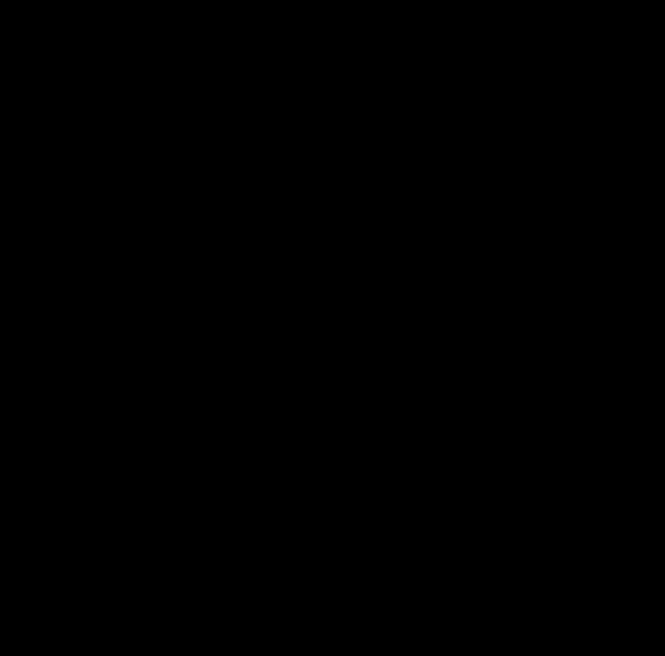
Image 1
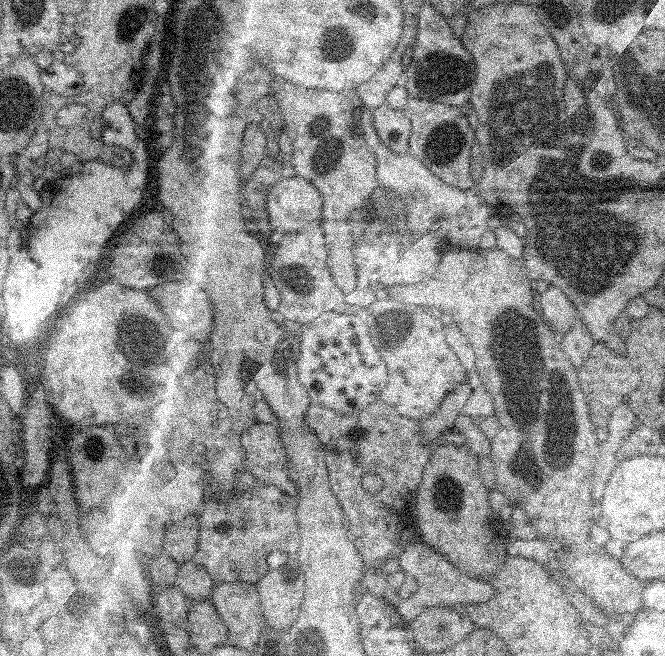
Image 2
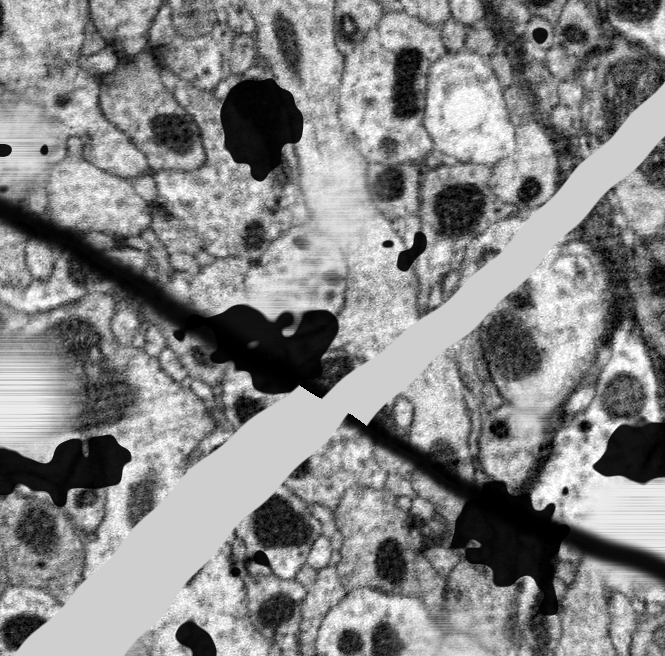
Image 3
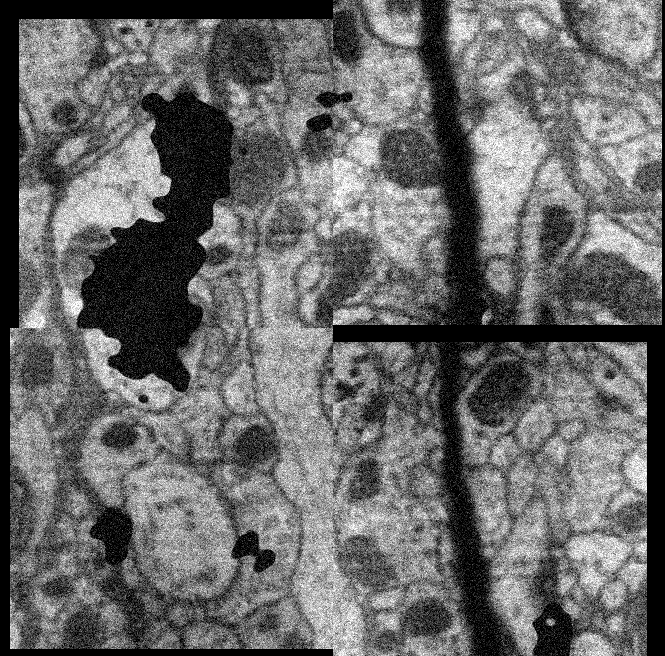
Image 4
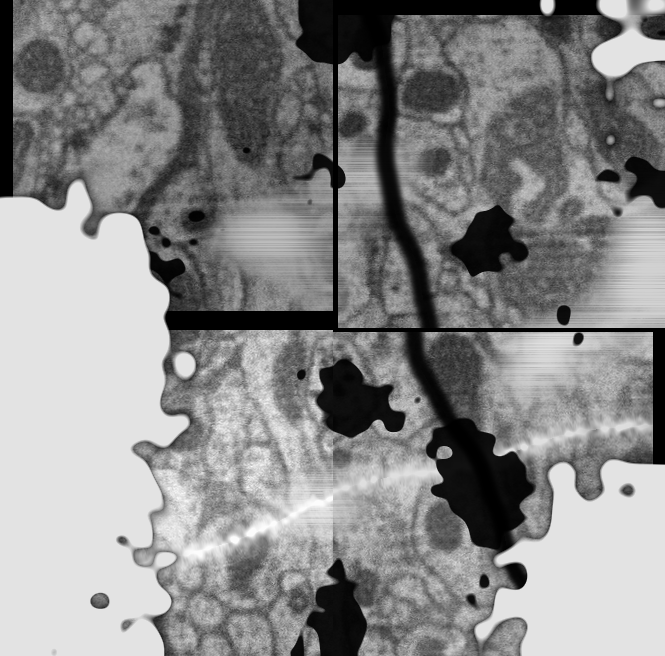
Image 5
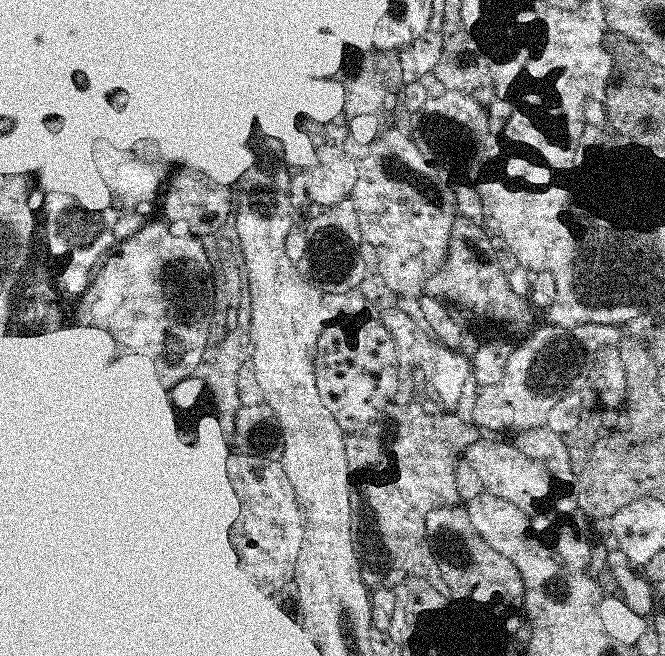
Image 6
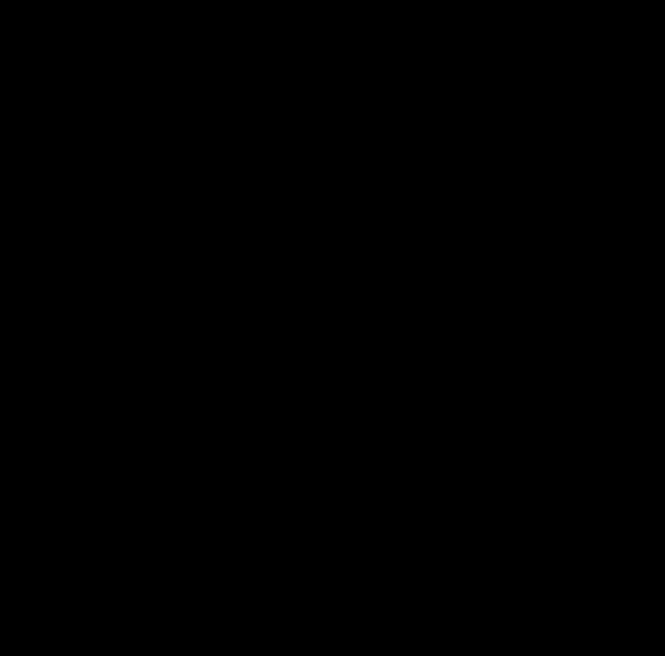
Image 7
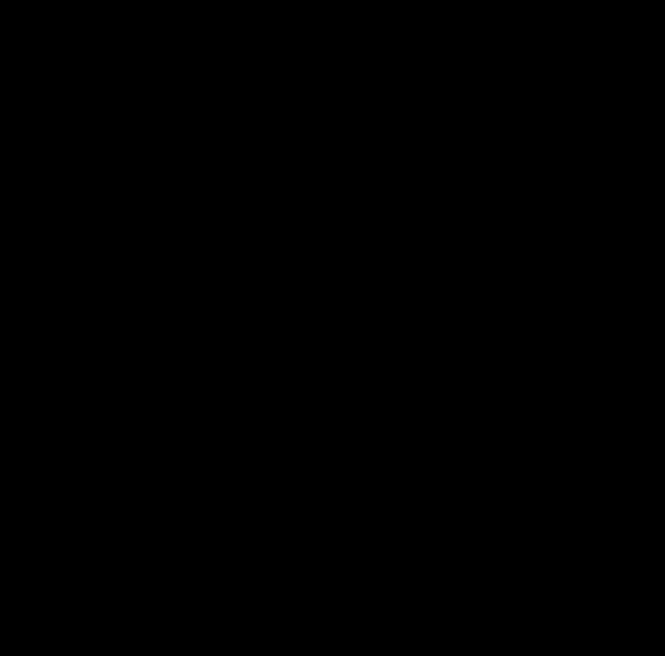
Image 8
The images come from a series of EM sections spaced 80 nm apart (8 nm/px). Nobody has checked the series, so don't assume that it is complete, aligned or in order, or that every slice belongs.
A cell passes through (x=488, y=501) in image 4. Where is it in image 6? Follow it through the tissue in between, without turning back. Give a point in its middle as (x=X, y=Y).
(x=539, y=444)

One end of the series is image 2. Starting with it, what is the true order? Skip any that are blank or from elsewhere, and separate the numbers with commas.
2, 5, 3, 6, 4

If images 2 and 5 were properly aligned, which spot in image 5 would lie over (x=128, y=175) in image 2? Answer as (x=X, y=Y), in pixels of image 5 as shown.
(x=160, y=132)

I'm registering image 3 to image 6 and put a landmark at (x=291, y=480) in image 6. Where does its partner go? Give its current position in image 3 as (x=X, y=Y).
(x=359, y=152)

